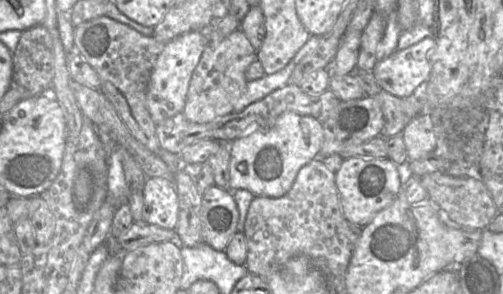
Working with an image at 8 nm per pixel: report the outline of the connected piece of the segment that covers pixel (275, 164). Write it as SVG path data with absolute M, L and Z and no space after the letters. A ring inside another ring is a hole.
M284 112L269 129L230 143L229 188L246 189L255 196L280 198L292 187L298 171L318 158L324 140L323 123L315 117Z

